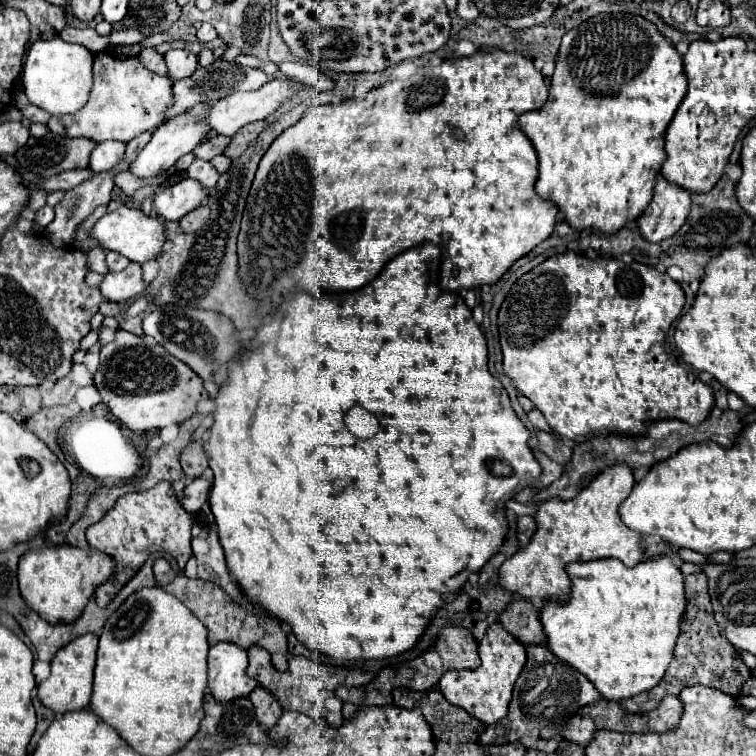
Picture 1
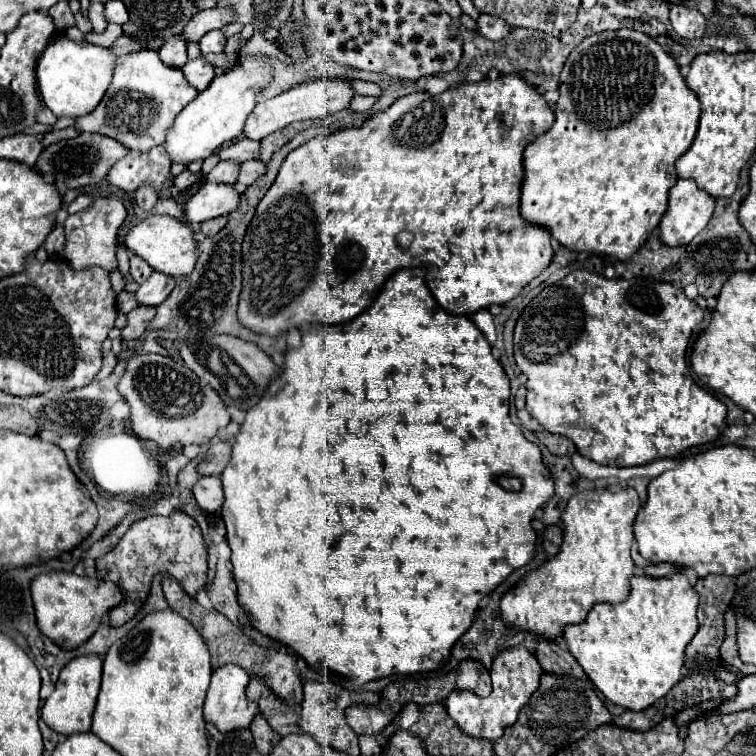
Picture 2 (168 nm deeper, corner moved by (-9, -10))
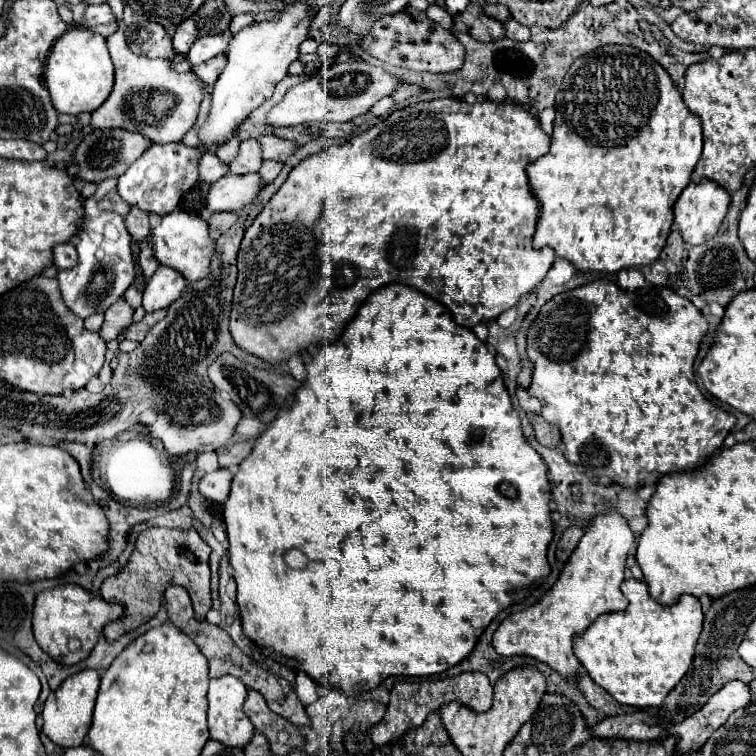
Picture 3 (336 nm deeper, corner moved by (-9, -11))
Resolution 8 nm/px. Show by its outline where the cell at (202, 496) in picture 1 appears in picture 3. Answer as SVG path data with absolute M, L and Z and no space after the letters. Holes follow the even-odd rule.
M219 468L219 470L205 474L201 478L199 490L211 502L225 502L227 496L229 496L231 480L233 480L233 472L227 470L227 468Z

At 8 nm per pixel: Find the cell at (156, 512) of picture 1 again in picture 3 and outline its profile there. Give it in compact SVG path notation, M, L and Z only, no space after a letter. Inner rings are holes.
M147 528L137 538L137 552L133 552L127 568L123 568L117 576L111 576L101 586L101 596L105 602L117 602L123 606L123 618L111 622L105 626L103 634L107 640L117 640L119 636L139 628L147 620L151 620L159 612L159 604L163 598L163 588L169 584L181 584L189 596L194 608L195 618L205 620L205 614L211 610L211 576L209 576L209 554L211 548L201 540L201 536L195 530L175 530L175 528Z

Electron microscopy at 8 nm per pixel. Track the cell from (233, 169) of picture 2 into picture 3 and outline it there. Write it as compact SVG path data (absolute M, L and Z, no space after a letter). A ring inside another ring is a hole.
M249 138L241 142L241 150L237 158L229 164L231 174L249 174L249 172L259 172L263 166L263 156L261 156L261 144L255 138Z

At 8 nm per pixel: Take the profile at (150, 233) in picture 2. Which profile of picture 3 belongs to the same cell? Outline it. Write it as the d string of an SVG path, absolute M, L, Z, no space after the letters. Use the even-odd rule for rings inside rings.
M175 210L167 216L163 216L161 224L151 230L151 238L155 244L155 258L181 272L189 282L203 280L211 272L211 258L215 254L215 240L209 236L209 224L195 214L187 214L181 210Z

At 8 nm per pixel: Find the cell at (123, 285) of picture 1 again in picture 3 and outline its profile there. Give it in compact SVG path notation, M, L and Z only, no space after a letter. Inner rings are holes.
M159 266L143 292L145 312L155 312L155 310L171 306L181 296L185 284L187 280L179 272L167 266Z

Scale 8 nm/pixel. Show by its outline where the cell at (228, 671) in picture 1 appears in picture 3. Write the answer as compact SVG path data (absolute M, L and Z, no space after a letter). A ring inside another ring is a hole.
M221 676L209 684L209 736L229 748L245 748L255 734L243 712L245 684L235 676Z

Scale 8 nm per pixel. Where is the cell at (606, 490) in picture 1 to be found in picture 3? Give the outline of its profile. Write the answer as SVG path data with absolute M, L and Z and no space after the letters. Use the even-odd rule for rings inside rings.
M617 512L597 516L561 570L555 586L537 604L523 612L515 612L501 622L493 634L495 652L501 656L533 658L553 668L565 680L575 680L581 662L573 654L573 638L583 634L601 614L621 612L627 608L627 600L619 586L623 582L627 552L633 546L633 532L623 516L617 516Z

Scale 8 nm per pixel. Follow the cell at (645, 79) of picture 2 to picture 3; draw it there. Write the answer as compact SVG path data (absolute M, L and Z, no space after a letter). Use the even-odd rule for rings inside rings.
M603 46L597 48L591 56L579 58L573 62L569 72L565 74L563 88L557 92L555 100L555 110L557 118L553 122L553 136L551 136L551 150L541 156L539 160L531 162L527 166L529 182L533 186L533 192L537 200L543 204L541 214L539 214L539 228L535 232L535 248L553 248L559 258L569 260L577 270L581 272L603 272L603 274L617 274L627 268L639 268L639 266L649 266L659 260L667 236L671 232L673 224L673 204L683 192L683 188L691 182L691 174L695 170L695 164L701 158L701 148L703 148L703 138L701 138L701 120L689 108L683 104L679 90L675 88L673 80L663 72L661 64L657 60L651 60L645 52L639 52L637 48L623 48L623 46Z

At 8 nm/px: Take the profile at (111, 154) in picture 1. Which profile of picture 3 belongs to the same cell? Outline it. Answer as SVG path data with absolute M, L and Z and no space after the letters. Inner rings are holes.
M181 142L177 144L153 144L147 152L143 152L141 158L137 158L123 176L119 176L117 190L119 196L129 204L129 206L139 206L145 212L155 212L155 214L169 214L175 210L179 204L181 196L191 190L197 180L197 166L201 160L203 152L201 148L189 148Z

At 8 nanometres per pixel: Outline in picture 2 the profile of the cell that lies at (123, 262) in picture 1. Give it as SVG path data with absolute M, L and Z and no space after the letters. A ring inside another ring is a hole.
M131 255L131 259L129 259L129 273L131 273L131 277L137 281L137 283L143 283L151 273L153 273L153 269L147 265L147 263L143 263L143 259L137 259L137 255Z

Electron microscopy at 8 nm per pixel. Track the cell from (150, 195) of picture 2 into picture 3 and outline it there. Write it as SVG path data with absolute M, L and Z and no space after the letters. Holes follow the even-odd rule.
M131 208L129 214L125 216L125 226L127 226L131 238L133 238L137 244L141 244L141 242L149 236L149 232L151 232L149 214L143 212L143 210L139 210L139 208Z

